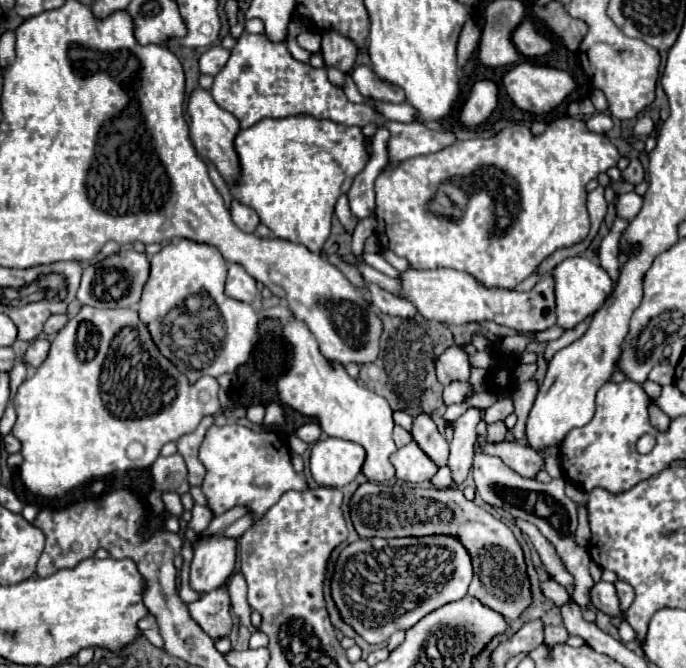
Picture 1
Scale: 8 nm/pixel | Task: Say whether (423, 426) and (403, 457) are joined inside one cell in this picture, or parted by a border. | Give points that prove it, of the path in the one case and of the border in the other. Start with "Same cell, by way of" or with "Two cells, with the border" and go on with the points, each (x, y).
Two cells, with the border (413, 441), (416, 441), (422, 452), (439, 469)

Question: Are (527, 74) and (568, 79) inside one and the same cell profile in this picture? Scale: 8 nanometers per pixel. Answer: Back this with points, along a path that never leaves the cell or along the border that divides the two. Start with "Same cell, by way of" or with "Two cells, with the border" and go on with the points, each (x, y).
Same cell, by way of (548, 79)

